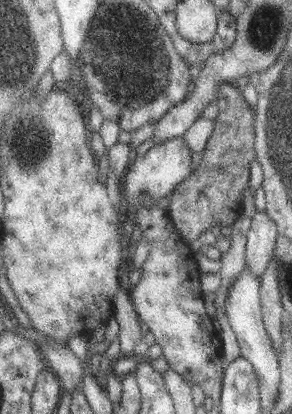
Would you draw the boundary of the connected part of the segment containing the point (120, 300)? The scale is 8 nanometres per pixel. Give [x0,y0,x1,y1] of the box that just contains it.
[113,286,145,357]

